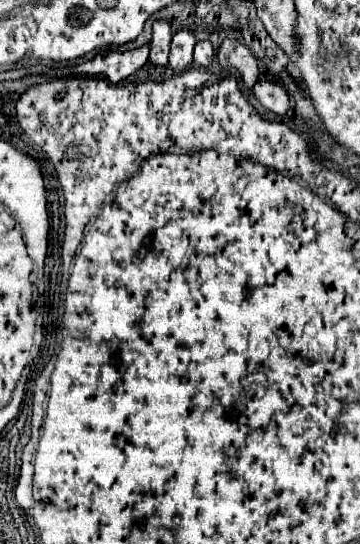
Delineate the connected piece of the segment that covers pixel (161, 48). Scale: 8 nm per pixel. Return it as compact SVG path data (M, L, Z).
M156 19L152 23L152 39L150 39L150 61L156 65L168 63L168 51L172 41L172 25L164 19Z

